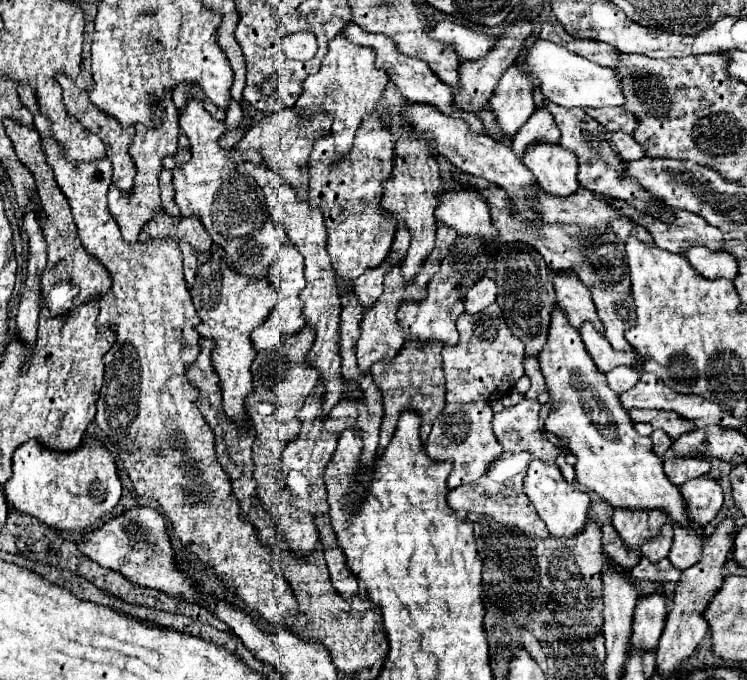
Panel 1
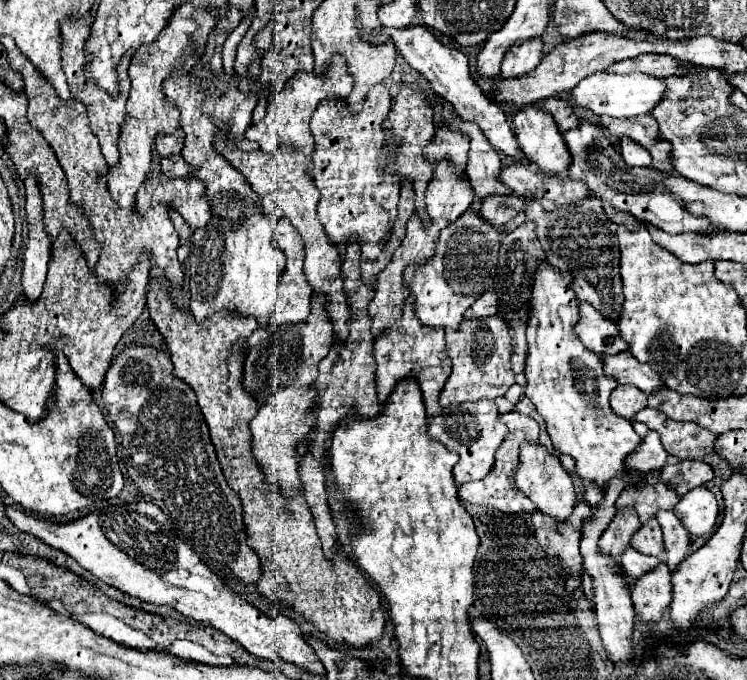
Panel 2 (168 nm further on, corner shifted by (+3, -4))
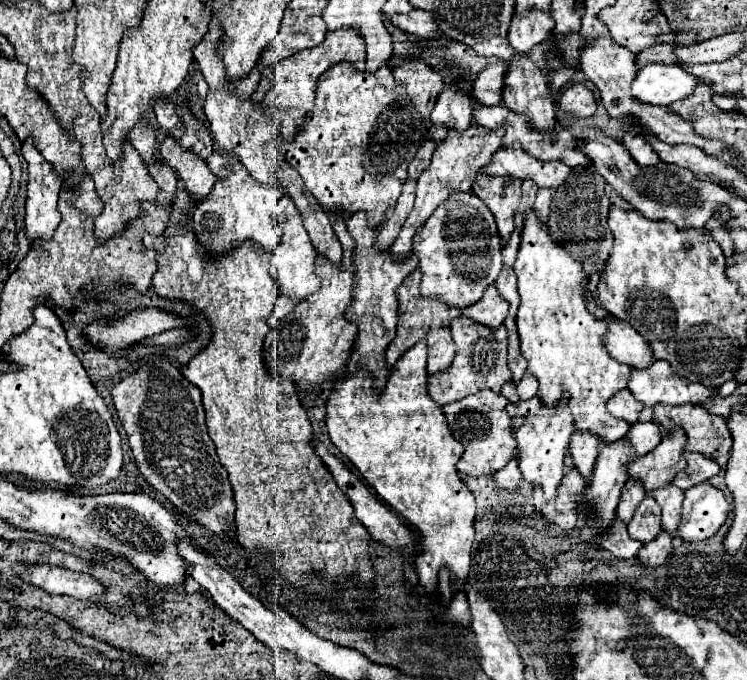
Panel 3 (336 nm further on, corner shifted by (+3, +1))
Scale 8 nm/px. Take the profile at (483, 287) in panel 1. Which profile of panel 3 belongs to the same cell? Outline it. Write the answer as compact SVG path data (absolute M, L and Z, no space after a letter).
M489 285L485 289L485 295L473 303L473 307L467 307L465 311L461 311L461 315L475 319L481 325L487 325L491 329L497 329L499 325L503 325L505 317L507 317L507 309L509 303L499 295L495 285Z

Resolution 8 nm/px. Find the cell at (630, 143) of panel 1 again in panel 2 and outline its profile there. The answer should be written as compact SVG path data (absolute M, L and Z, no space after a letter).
M621 138L619 152L629 166L643 166L643 168L651 166L651 154L645 152L645 148L641 148L641 144L637 144L629 138Z

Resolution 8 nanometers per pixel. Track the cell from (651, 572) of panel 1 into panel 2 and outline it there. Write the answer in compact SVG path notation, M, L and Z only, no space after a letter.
M627 548L625 554L621 556L621 568L625 570L625 574L629 576L629 580L639 580L641 576L645 576L647 572L651 572L653 568L657 568L659 564L659 558L655 556L645 556L645 554L639 554L635 548Z

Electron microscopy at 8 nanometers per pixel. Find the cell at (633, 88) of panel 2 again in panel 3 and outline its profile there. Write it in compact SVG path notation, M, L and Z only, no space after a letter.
M645 65L633 81L633 97L651 105L671 105L693 95L699 77L679 65Z

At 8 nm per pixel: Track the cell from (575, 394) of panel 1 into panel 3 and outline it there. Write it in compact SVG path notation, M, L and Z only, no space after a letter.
M533 209L525 211L521 247L513 267L521 295L515 323L521 339L521 353L529 363L527 371L539 381L537 397L547 407L555 407L563 391L569 391L569 407L579 431L597 433L607 443L625 437L631 425L609 415L605 403L617 391L627 387L631 367L617 363L601 343L605 323L587 309L587 275L583 273L583 263L559 247Z

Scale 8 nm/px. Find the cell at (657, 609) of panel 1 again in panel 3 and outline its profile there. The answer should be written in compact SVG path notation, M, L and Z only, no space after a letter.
M661 531L657 535L657 539L653 539L651 543L645 543L641 547L641 553L637 553L637 557L641 559L643 565L659 567L667 561L667 557L671 553L671 541L673 541L673 535L669 535L667 531Z

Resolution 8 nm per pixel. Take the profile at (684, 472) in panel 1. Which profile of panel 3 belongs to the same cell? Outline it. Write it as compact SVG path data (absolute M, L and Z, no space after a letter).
M685 453L685 459L687 459L687 467L685 471L677 473L677 479L673 481L679 489L689 489L697 483L703 483L703 481L709 481L711 477L715 477L719 473L719 465L717 461L705 457L705 455L699 455L699 453Z

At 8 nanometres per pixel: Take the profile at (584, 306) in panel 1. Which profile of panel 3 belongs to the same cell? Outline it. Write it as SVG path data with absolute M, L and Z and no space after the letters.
M607 317L605 321L609 323L609 331L603 341L613 359L631 367L649 367L649 363L655 363L649 343L645 343L645 339L629 323L615 317Z

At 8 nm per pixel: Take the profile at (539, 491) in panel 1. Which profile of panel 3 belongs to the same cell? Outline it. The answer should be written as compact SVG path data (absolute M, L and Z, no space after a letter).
M541 407L535 417L525 419L525 423L521 423L521 427L515 431L515 439L519 443L519 469L525 481L539 483L543 487L545 499L553 499L557 495L557 487L563 479L563 459L573 431L575 427L569 407Z

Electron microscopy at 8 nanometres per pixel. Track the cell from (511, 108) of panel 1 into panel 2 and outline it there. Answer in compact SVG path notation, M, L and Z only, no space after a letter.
M541 38L527 40L511 48L501 66L501 78L521 78L527 76L541 62Z

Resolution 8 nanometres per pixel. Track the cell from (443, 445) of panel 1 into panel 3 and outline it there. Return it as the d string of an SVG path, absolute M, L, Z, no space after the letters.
M479 391L475 395L467 395L465 399L459 399L457 403L449 403L443 407L453 437L465 445L465 455L457 463L457 469L463 475L493 475L495 471L503 469L509 463L509 459L517 457L517 441L513 439L513 425L509 423L511 417L505 409L507 403L509 401L499 393Z

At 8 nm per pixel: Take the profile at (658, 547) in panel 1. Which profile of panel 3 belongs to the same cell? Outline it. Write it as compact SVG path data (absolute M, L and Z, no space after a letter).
M647 495L641 501L641 505L637 507L627 529L629 529L629 535L641 543L649 543L659 535L659 531L661 531L661 507L657 505L657 501L651 495Z

